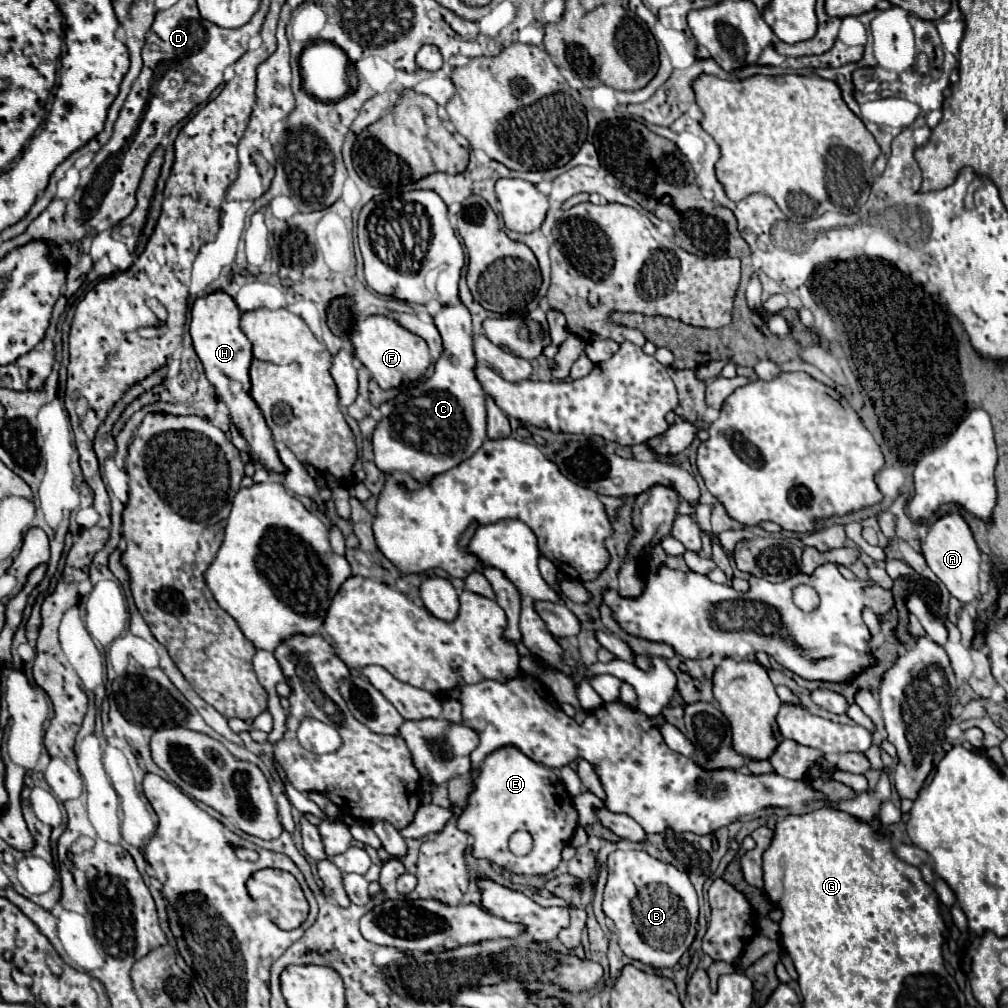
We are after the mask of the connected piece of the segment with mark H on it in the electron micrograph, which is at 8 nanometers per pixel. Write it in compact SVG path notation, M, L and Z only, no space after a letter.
M214 291L206 297L198 297L192 305L192 321L190 321L190 335L194 349L204 365L208 381L214 385L216 395L228 405L232 421L240 427L242 435L250 443L250 449L254 457L274 473L282 473L284 467L278 459L272 433L256 407L254 399L250 397L250 377L248 377L248 367L252 361L252 345L248 337L240 329L240 309L234 303L234 299L226 291Z

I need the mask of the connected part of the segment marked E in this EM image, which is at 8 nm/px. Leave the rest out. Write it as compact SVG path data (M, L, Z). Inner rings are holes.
M506 745L484 759L474 785L476 789L468 799L468 807L458 819L458 827L474 835L474 855L486 857L512 873L542 875L552 871L562 859L560 851L570 843L578 819L572 795L556 773L550 767L524 757L514 745ZM518 829L524 829L534 837L534 849L526 857L508 853L508 839Z

